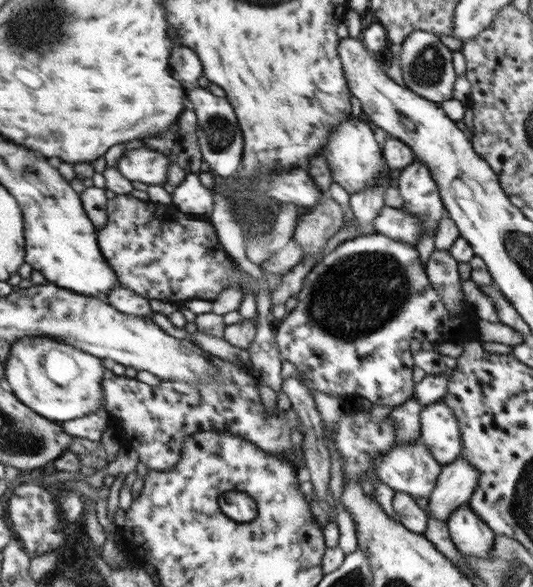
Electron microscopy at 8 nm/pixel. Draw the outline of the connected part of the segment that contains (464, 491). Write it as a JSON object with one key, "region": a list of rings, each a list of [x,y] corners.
{"region":[[[463,456],[442,467],[428,498],[428,516],[448,522],[456,508],[468,504],[479,486],[480,471]]]}

